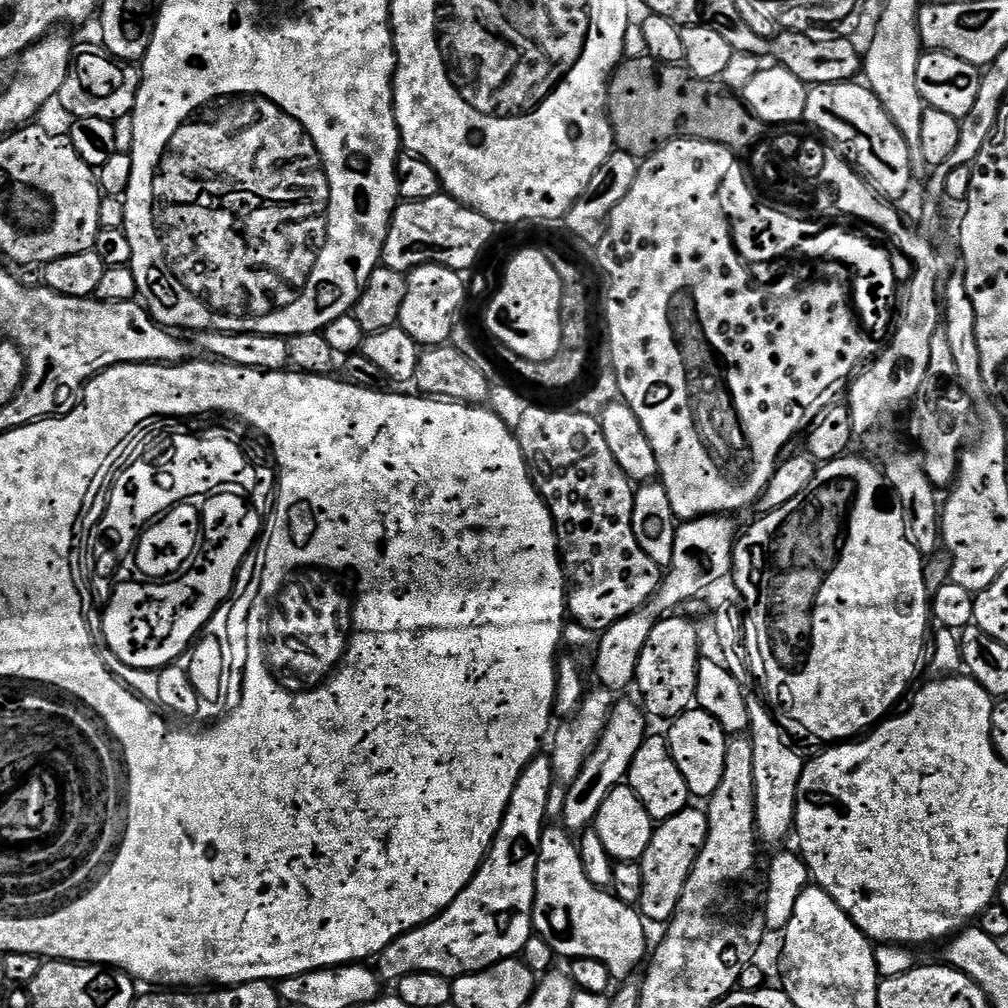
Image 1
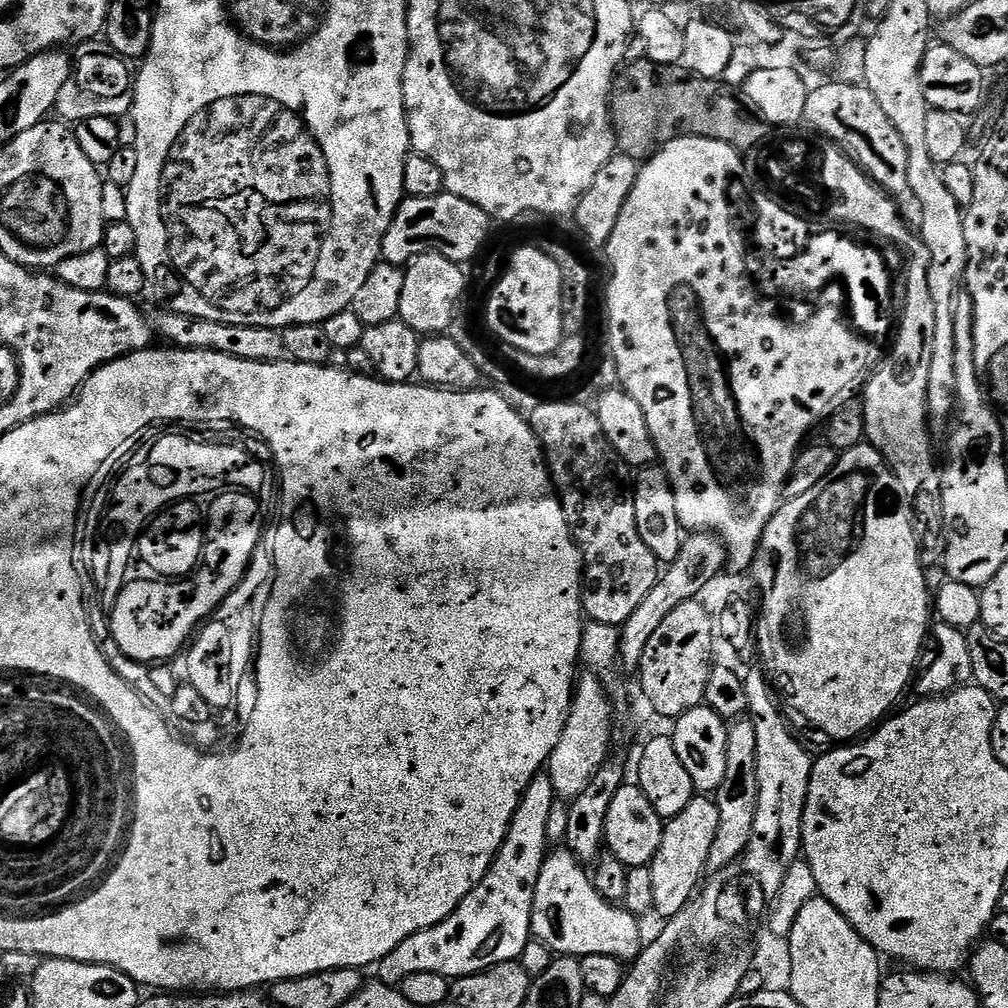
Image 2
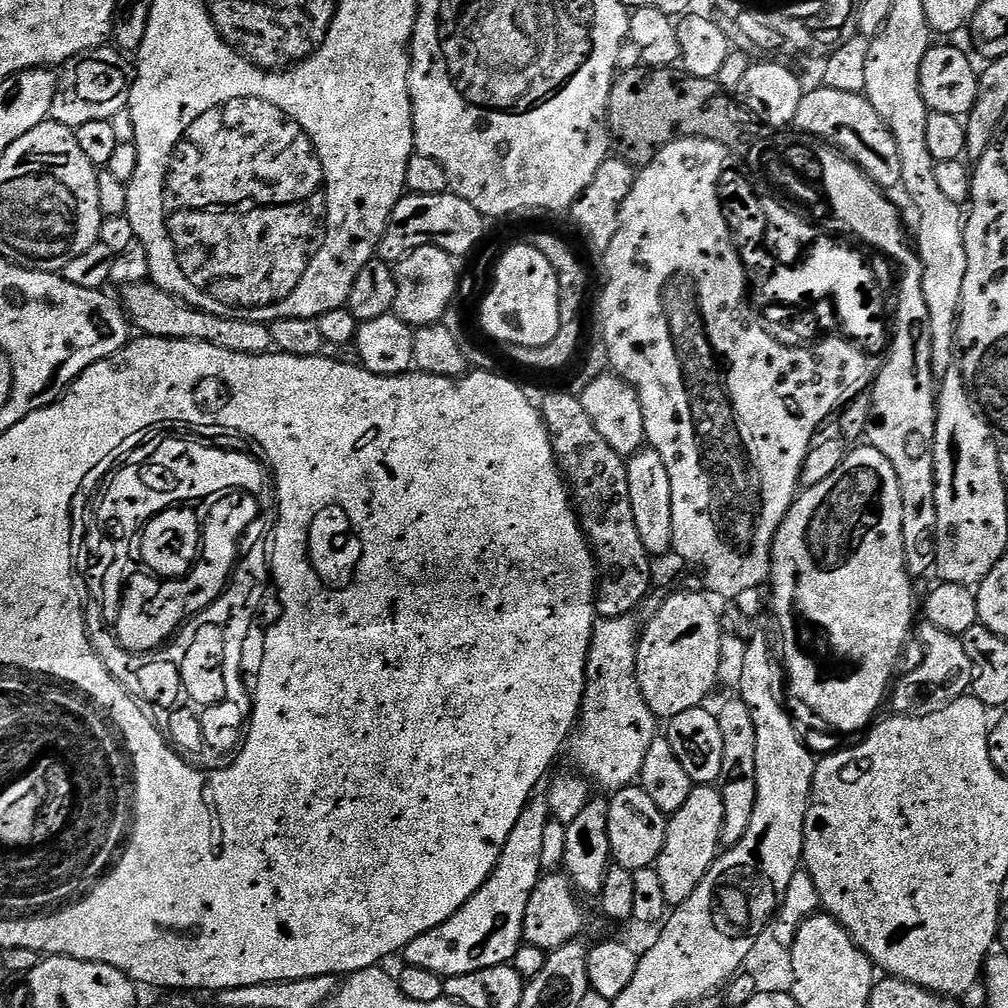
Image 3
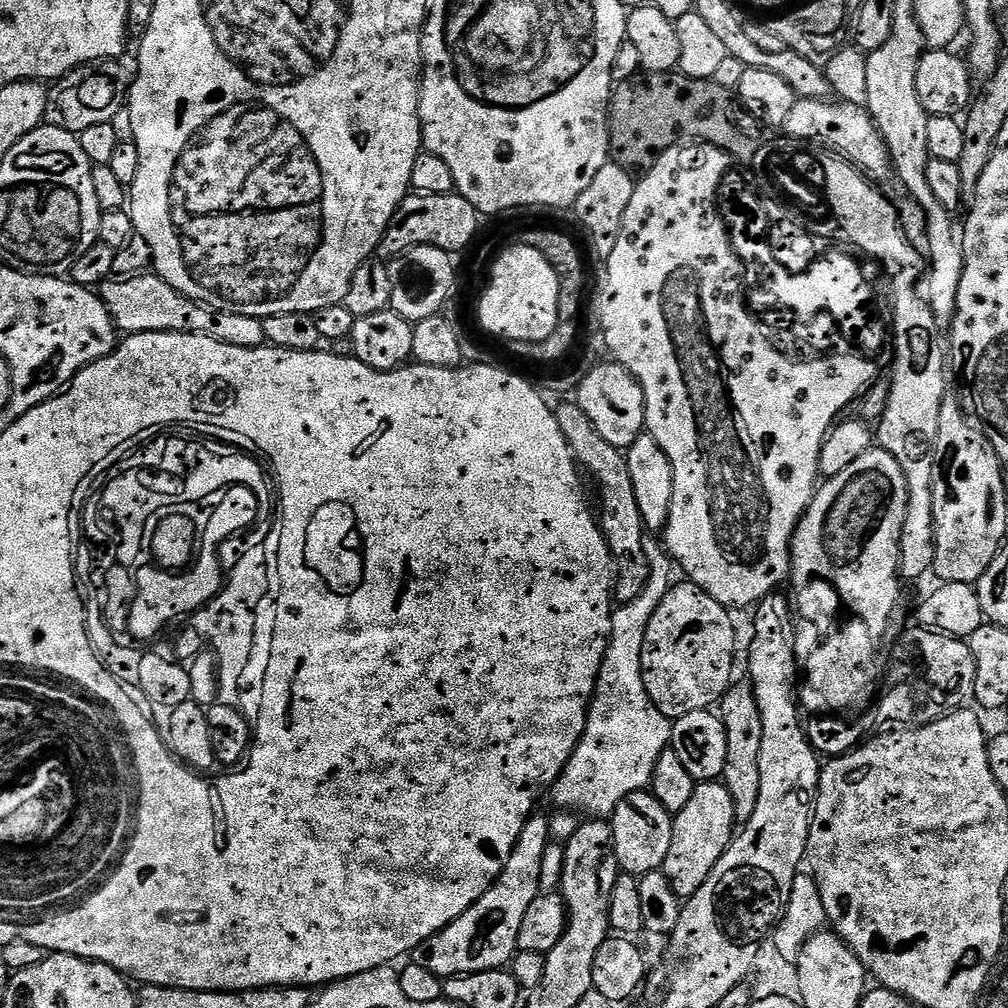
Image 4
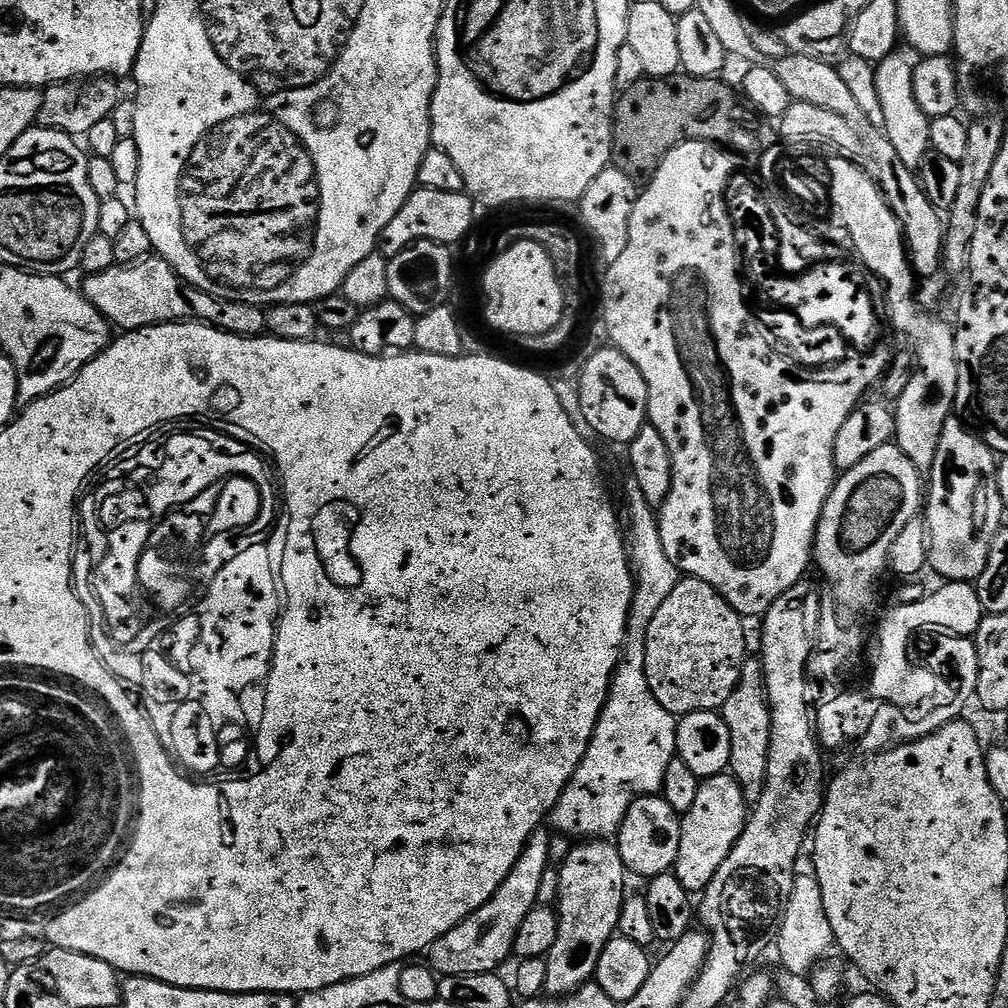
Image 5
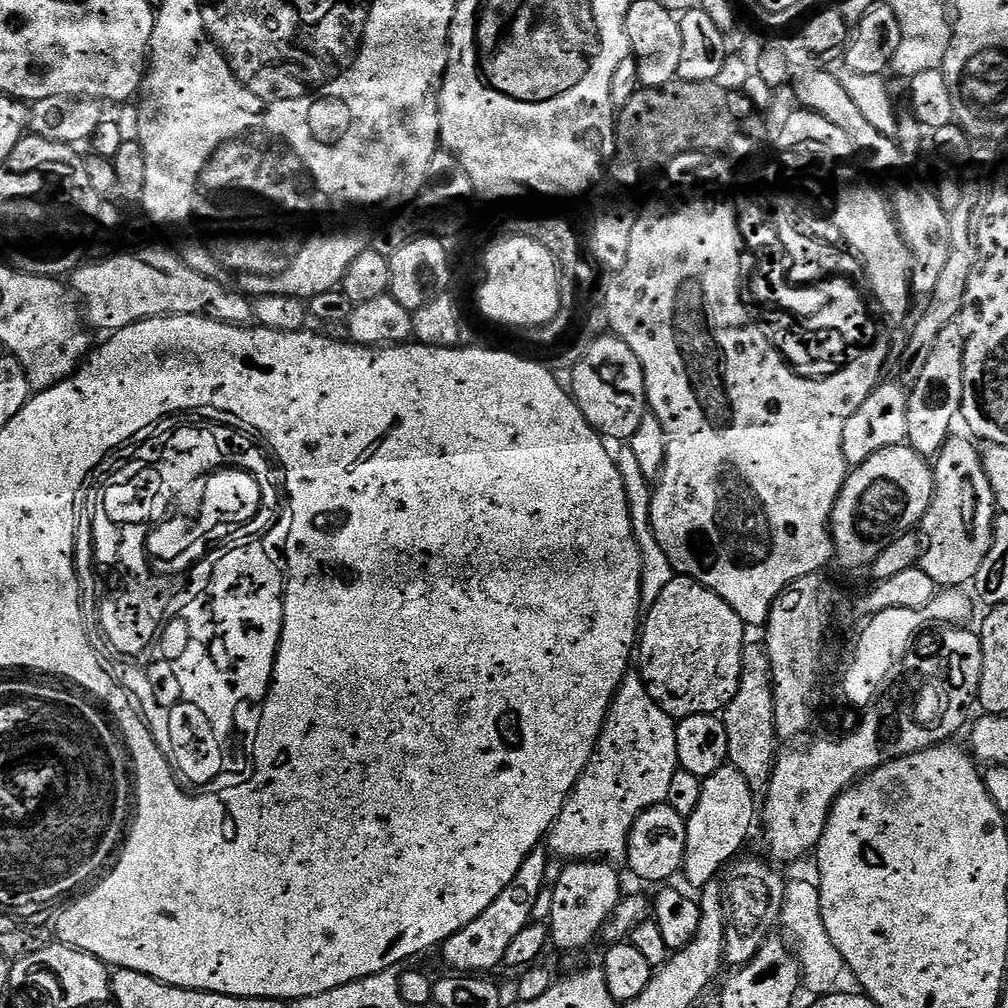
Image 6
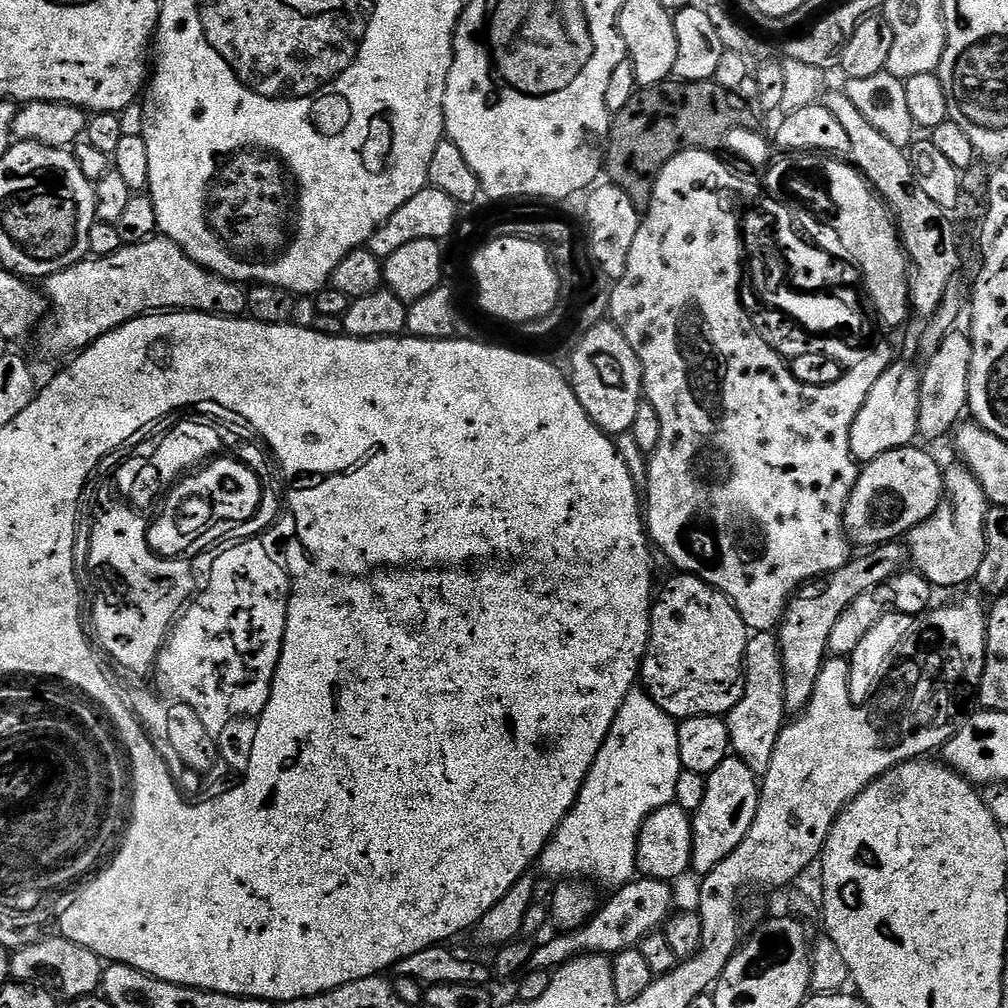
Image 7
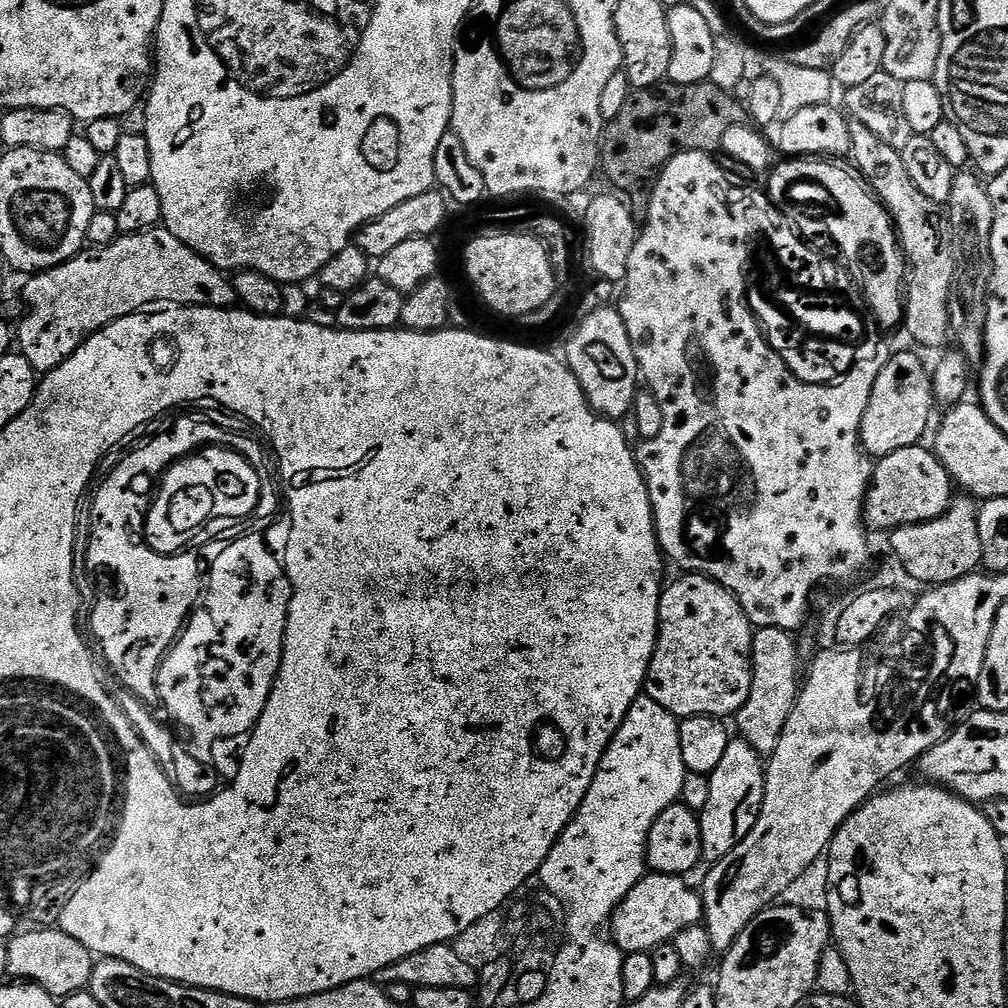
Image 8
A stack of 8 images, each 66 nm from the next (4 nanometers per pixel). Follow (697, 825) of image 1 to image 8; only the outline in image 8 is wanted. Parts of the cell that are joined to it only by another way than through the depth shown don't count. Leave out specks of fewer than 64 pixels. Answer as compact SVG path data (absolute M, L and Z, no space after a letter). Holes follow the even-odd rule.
M739 738L729 739L722 762L708 776L710 799L698 813L702 830L702 857L705 861L715 862L726 858L754 826L764 801L764 773L766 764L757 756L754 749Z

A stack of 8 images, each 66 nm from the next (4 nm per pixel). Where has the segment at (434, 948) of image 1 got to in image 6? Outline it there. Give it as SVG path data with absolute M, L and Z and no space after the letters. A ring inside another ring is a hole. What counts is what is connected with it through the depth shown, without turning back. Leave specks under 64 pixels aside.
M543 847L534 849L522 862L522 870L514 874L514 882L510 882L510 886L506 886L506 890L502 890L502 894L498 894L498 898L494 898L494 902L490 902L490 906L486 906L486 910L482 910L482 914L474 918L474 922L470 922L470 926L458 930L458 934L444 941L442 951L445 962L452 967L449 969L460 974L488 974L491 973L491 968L504 964L504 955L510 942L514 942L514 937L526 925L533 923L532 911L535 910L540 895L543 892L545 895L543 879L549 857Z

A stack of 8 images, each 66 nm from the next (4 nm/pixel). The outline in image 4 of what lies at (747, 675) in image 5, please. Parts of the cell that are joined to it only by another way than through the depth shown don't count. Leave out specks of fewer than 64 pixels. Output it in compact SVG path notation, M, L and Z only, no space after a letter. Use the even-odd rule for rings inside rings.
M751 683L733 684L724 695L718 705L718 715L726 730L726 766L722 782L730 790L730 796L734 798L737 821L746 822L754 814L758 806L758 754L762 750L762 714L758 714L758 702L754 698L754 690Z

